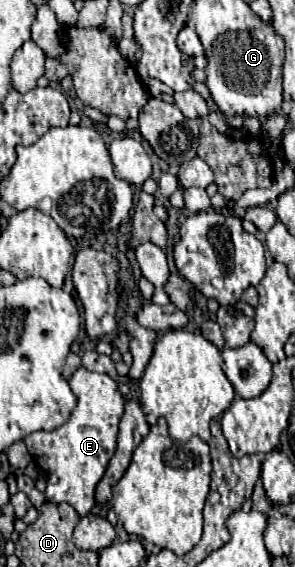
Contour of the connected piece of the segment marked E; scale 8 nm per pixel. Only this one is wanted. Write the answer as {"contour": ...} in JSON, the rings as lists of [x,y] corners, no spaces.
{"contour":[[[82,366],[74,372],[68,384],[78,398],[78,406],[66,424],[52,430],[56,434],[56,440],[36,444],[30,434],[24,438],[24,442],[42,472],[46,472],[46,500],[66,502],[78,512],[78,516],[86,516],[94,506],[96,484],[106,472],[106,466],[116,450],[118,422],[124,414],[124,398],[118,390],[118,384],[108,374],[88,372]]]}

